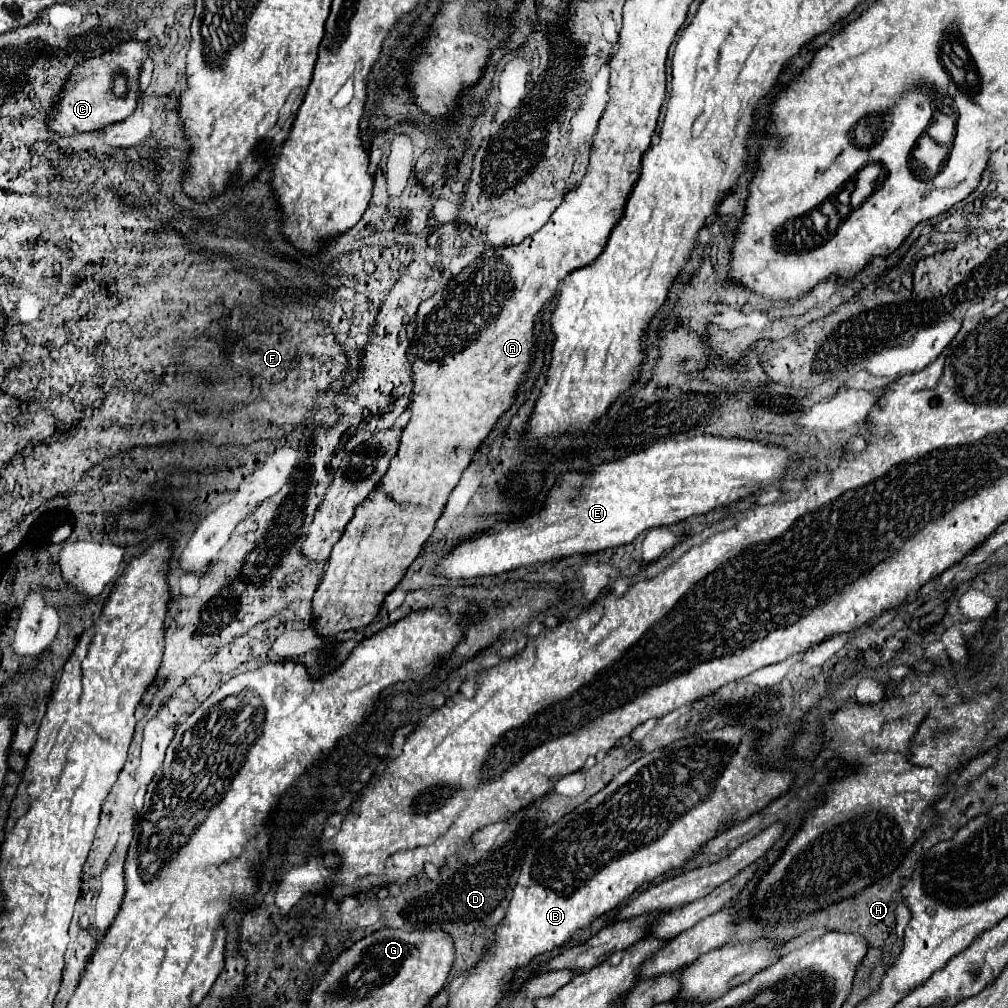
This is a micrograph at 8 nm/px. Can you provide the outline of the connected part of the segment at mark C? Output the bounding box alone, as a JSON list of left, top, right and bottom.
[48,40,148,136]

